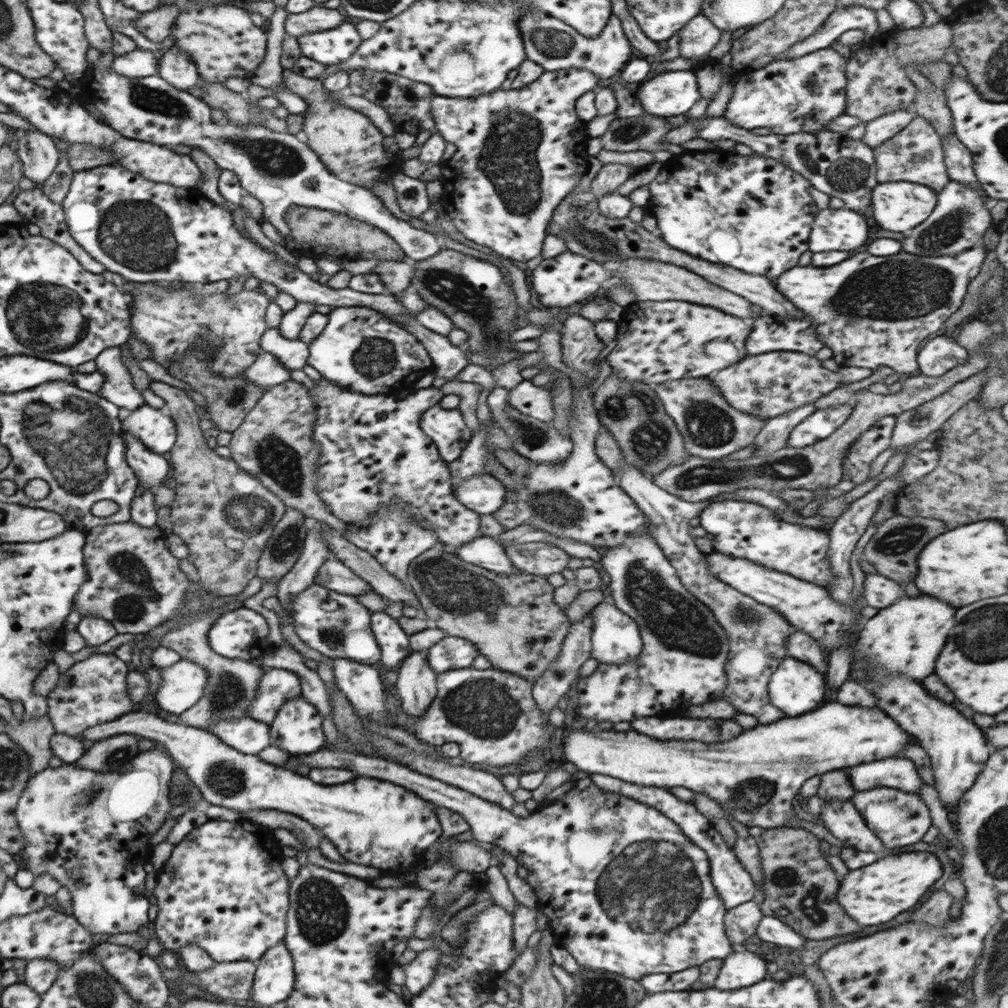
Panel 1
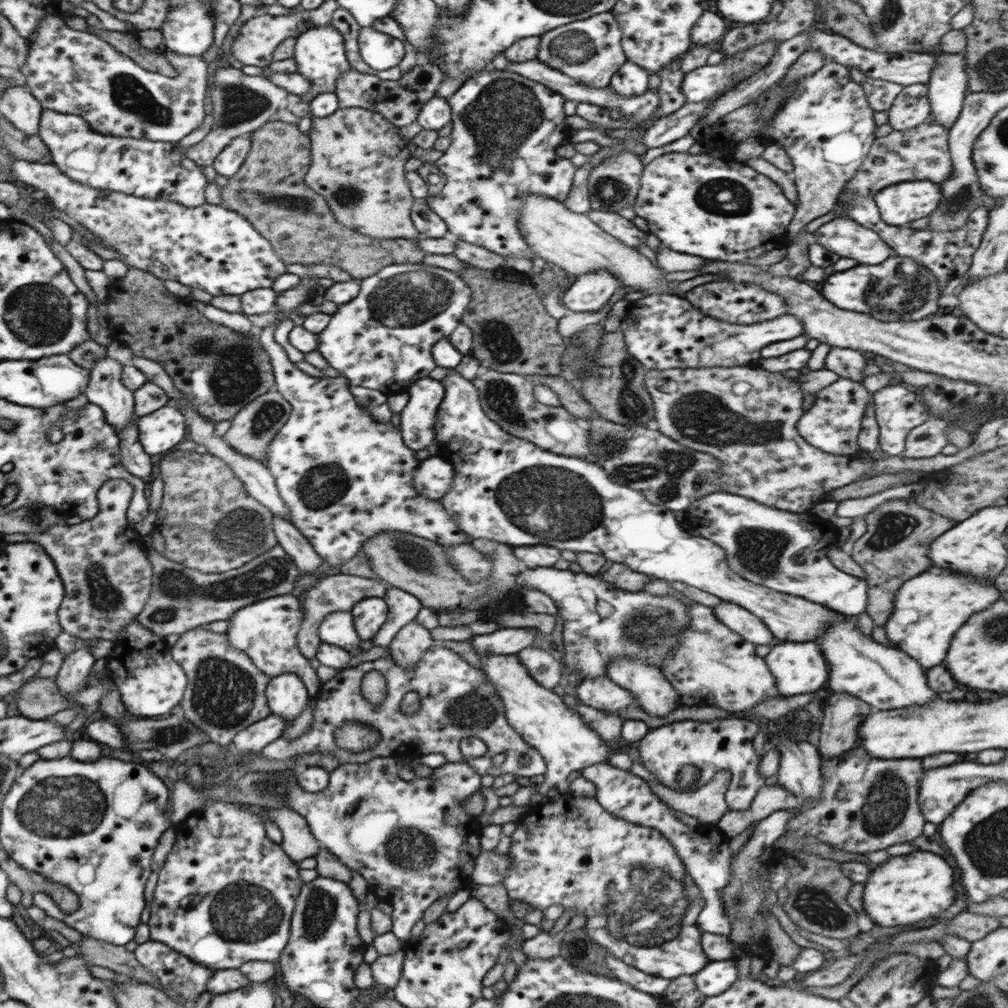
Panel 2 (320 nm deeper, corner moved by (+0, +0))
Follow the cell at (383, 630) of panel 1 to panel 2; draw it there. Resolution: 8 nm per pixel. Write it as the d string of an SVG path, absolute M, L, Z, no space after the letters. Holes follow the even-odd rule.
M370 597L356 602L351 609L356 632L366 645L386 623L389 606L383 598Z

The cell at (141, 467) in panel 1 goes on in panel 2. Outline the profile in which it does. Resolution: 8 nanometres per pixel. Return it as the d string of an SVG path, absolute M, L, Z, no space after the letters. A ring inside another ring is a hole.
M109 357L96 360L83 392L88 402L102 408L106 421L115 426L118 434L138 419L134 413L134 394L120 382L122 368L120 362Z

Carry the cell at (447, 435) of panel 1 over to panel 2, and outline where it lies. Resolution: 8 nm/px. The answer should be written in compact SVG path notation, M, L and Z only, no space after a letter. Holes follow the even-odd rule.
M426 376L416 380L405 395L406 404L400 416L404 444L416 451L426 449L435 444L433 428L445 396L444 386L442 381Z

